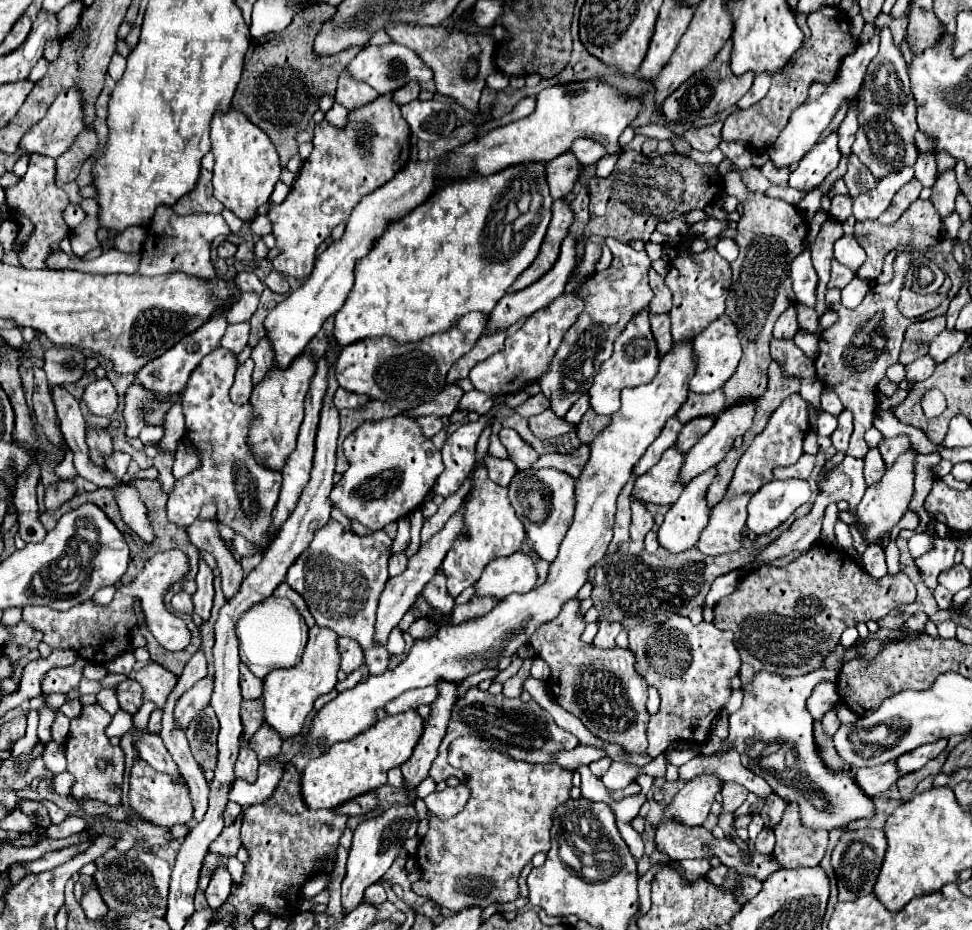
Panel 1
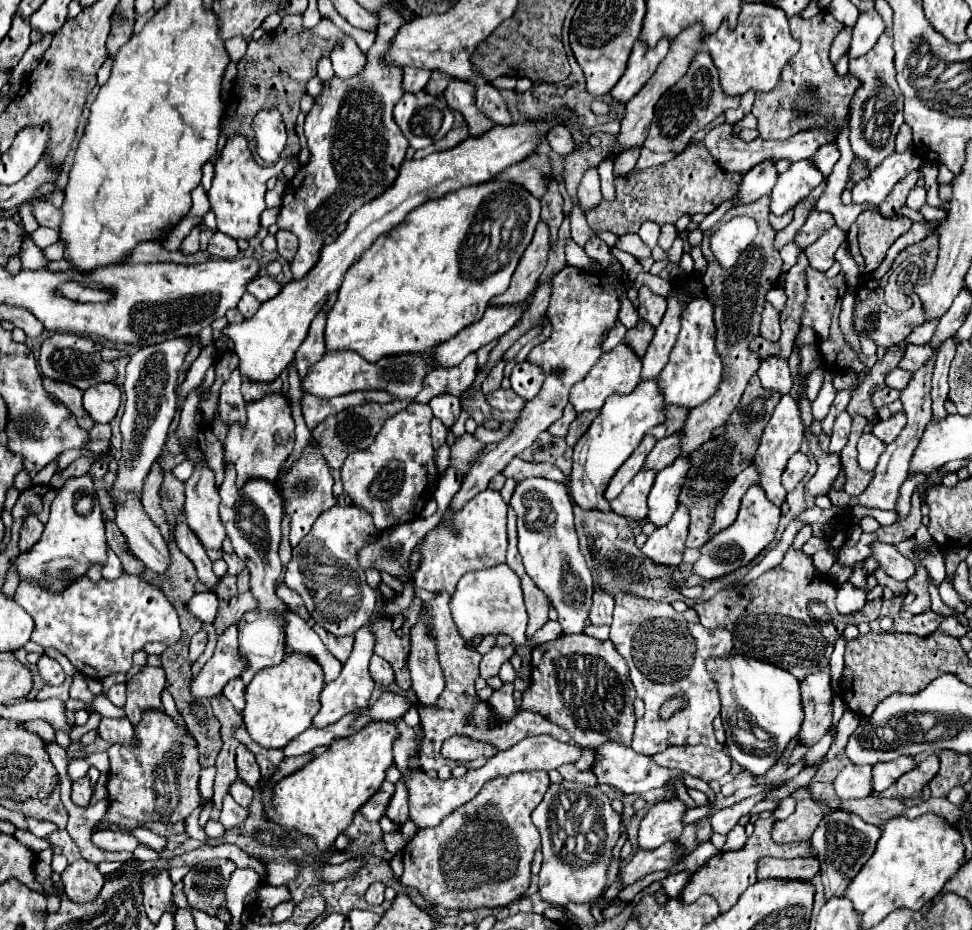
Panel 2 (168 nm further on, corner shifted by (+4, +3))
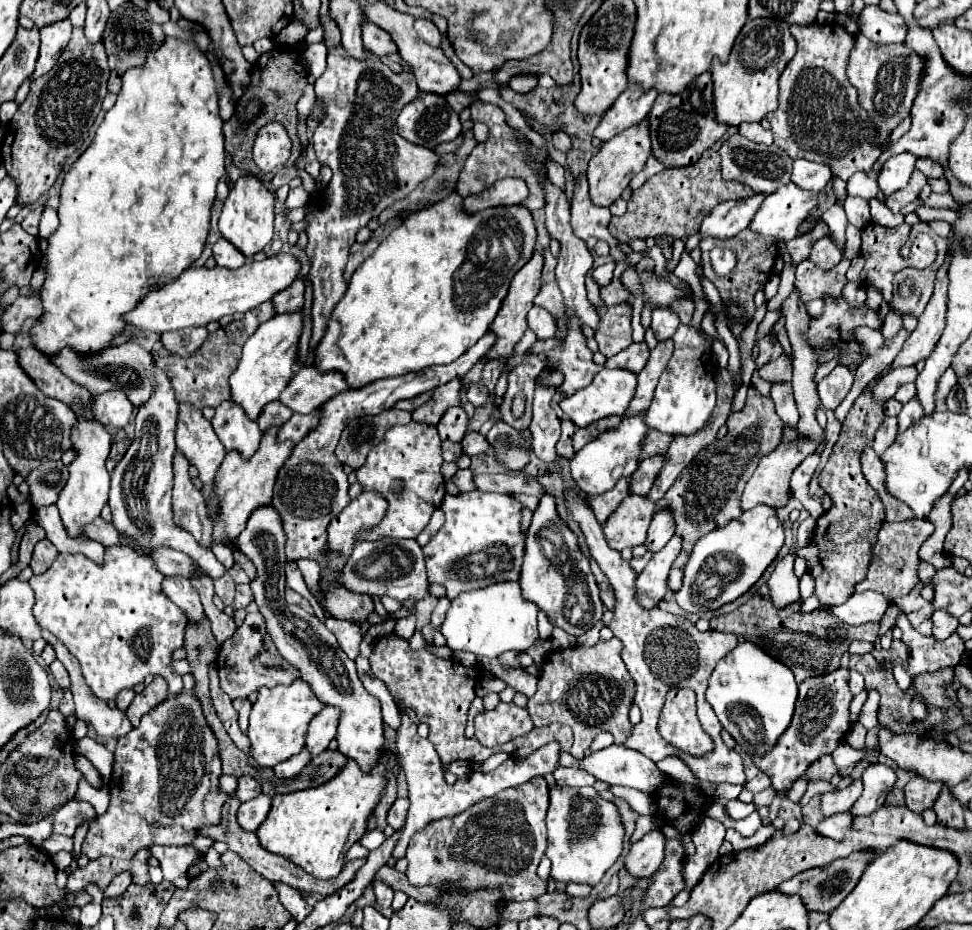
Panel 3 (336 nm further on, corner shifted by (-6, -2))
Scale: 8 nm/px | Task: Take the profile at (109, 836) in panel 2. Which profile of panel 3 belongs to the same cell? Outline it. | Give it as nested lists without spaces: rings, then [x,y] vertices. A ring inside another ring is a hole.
[[[192,845],[182,847],[150,847],[152,855],[160,861],[160,867],[164,871],[164,877],[168,877],[170,883],[176,887],[182,887],[182,877],[190,873],[190,869],[200,861],[202,851]]]

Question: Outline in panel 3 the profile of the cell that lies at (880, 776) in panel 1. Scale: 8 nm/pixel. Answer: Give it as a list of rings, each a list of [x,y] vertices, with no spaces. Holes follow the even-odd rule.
[[[854,779],[846,789],[836,789],[832,793],[822,793],[820,797],[820,811],[824,817],[848,811],[854,801],[860,797],[862,793],[862,781]]]

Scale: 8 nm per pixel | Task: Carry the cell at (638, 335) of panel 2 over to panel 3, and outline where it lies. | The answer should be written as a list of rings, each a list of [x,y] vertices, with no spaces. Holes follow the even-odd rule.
[[[632,343],[630,347],[622,349],[614,357],[606,359],[604,367],[608,367],[608,369],[628,369],[632,373],[638,373],[646,365],[648,357],[650,357],[650,349],[648,349],[646,343]]]

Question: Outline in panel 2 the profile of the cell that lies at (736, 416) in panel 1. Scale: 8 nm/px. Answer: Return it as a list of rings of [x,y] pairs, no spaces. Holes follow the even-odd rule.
[[[678,456],[674,464],[660,470],[654,482],[654,488],[648,496],[648,520],[656,526],[666,524],[674,510],[678,508],[680,484],[684,484],[684,476],[688,474],[688,456]]]

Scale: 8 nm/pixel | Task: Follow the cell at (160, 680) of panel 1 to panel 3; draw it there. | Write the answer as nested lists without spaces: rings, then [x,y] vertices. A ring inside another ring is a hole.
[[[154,677],[154,681],[150,685],[146,685],[146,689],[142,693],[138,693],[134,697],[134,701],[130,703],[130,707],[126,709],[126,717],[130,719],[130,723],[134,727],[138,727],[140,723],[140,717],[144,713],[148,713],[150,709],[154,709],[160,701],[166,699],[166,693],[168,693],[168,685],[162,677]]]

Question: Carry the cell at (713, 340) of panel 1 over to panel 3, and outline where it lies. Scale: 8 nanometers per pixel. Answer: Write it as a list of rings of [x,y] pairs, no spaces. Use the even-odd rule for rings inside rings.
[[[680,325],[672,337],[674,353],[660,375],[658,387],[652,397],[652,405],[646,411],[646,425],[654,431],[678,437],[692,435],[708,421],[714,405],[716,405],[716,383],[712,375],[710,361],[710,343],[702,337],[698,329],[692,325]]]

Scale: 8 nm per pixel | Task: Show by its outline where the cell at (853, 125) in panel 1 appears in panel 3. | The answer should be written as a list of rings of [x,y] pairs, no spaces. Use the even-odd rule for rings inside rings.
[[[796,159],[794,161],[794,169],[792,169],[792,183],[806,189],[806,191],[822,191],[826,187],[826,183],[832,179],[830,167],[828,165],[820,165],[814,161],[806,161],[806,159]]]

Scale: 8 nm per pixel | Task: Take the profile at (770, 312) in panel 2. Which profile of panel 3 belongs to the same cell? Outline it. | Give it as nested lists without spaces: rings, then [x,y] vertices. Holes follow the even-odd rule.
[[[764,337],[762,341],[758,339],[758,357],[756,357],[756,369],[760,369],[762,365],[766,365],[768,361],[774,361],[782,355],[782,347],[776,343],[772,343],[768,337]]]

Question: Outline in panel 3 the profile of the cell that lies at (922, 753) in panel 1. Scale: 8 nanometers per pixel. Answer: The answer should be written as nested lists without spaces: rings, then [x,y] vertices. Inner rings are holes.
[[[880,763],[866,767],[866,771],[862,773],[862,795],[850,807],[850,813],[854,813],[854,817],[872,815],[876,809],[884,805],[894,783],[896,783],[896,773],[892,767]]]

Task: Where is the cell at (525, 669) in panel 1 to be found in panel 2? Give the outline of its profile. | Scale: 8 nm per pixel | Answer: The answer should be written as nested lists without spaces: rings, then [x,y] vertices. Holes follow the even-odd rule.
[[[504,682],[502,684],[502,688],[498,688],[492,696],[490,696],[490,706],[492,706],[492,710],[494,710],[494,714],[498,716],[498,718],[512,718],[514,714],[517,712],[517,703],[514,699],[514,684],[510,684],[510,682]]]

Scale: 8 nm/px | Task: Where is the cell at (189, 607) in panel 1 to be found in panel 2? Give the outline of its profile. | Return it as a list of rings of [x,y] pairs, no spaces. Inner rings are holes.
[[[202,592],[192,596],[192,600],[188,600],[188,610],[192,610],[194,616],[200,618],[202,622],[212,622],[216,616],[216,608],[218,600],[214,592]]]

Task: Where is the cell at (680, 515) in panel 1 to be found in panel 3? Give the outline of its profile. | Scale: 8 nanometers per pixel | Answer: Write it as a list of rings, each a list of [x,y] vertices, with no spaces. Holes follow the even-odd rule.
[[[674,535],[672,541],[666,543],[666,547],[662,551],[654,553],[654,557],[646,565],[646,569],[636,577],[636,601],[644,609],[654,609],[660,603],[660,599],[664,597],[664,593],[668,591],[666,577],[668,577],[668,571],[670,571],[674,559],[678,557],[680,549],[682,549],[682,539],[678,535]]]

